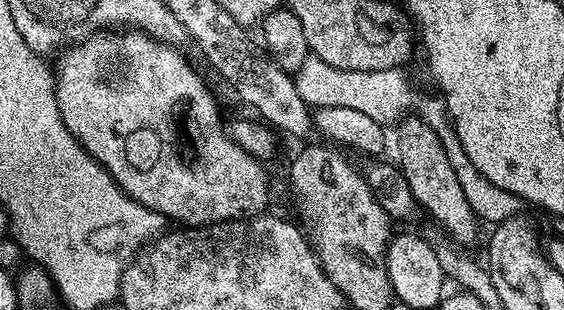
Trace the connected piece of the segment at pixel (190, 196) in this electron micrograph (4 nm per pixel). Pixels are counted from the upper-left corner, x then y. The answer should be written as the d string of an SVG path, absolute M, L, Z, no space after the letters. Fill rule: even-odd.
M100 29L94 35L68 46L58 56L59 64L54 64L53 76L55 79L55 96L57 109L61 109L61 121L65 121L65 129L73 133L73 137L94 159L101 164L113 177L113 181L129 198L161 213L168 220L176 219L179 225L206 225L208 223L228 223L230 219L254 219L268 210L267 202L271 199L271 187L267 184L267 171L260 160L254 159L245 149L241 149L226 135L224 130L215 131L219 123L219 107L207 88L207 83L195 72L195 67L179 52L178 46L170 43L161 43L152 39L145 31L138 29Z

